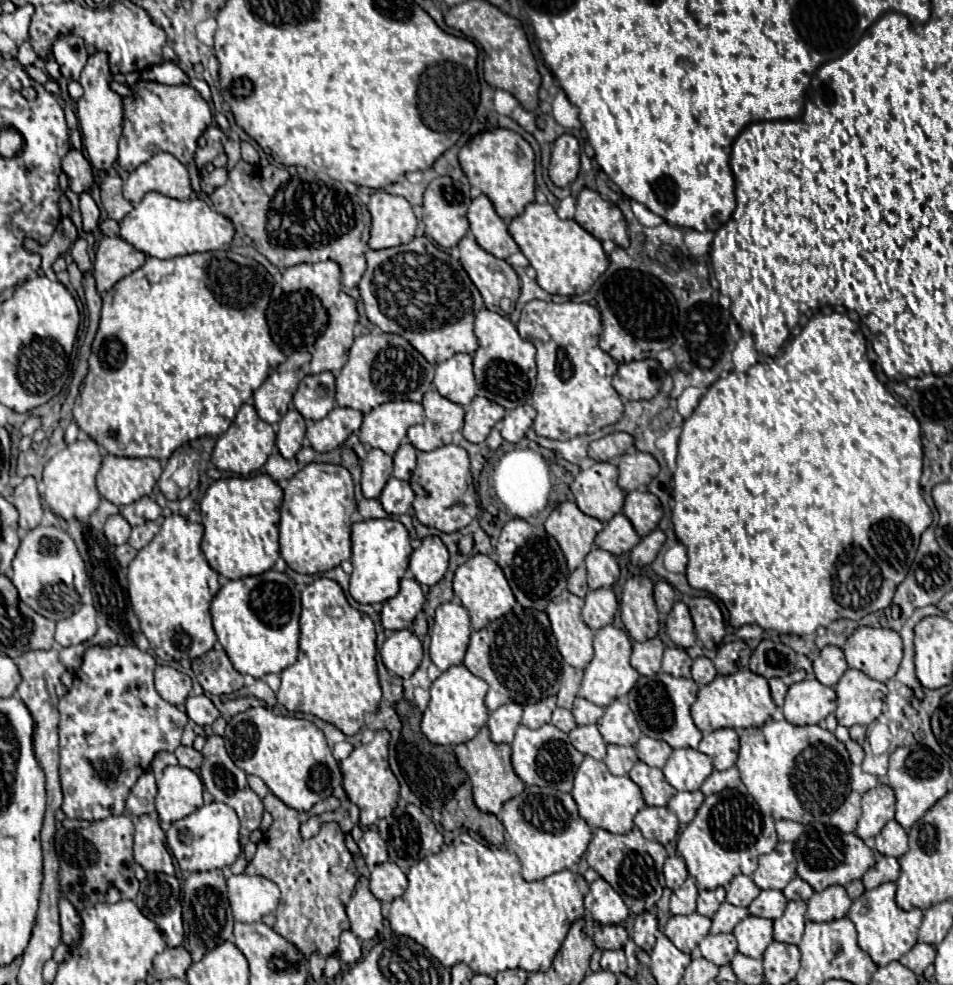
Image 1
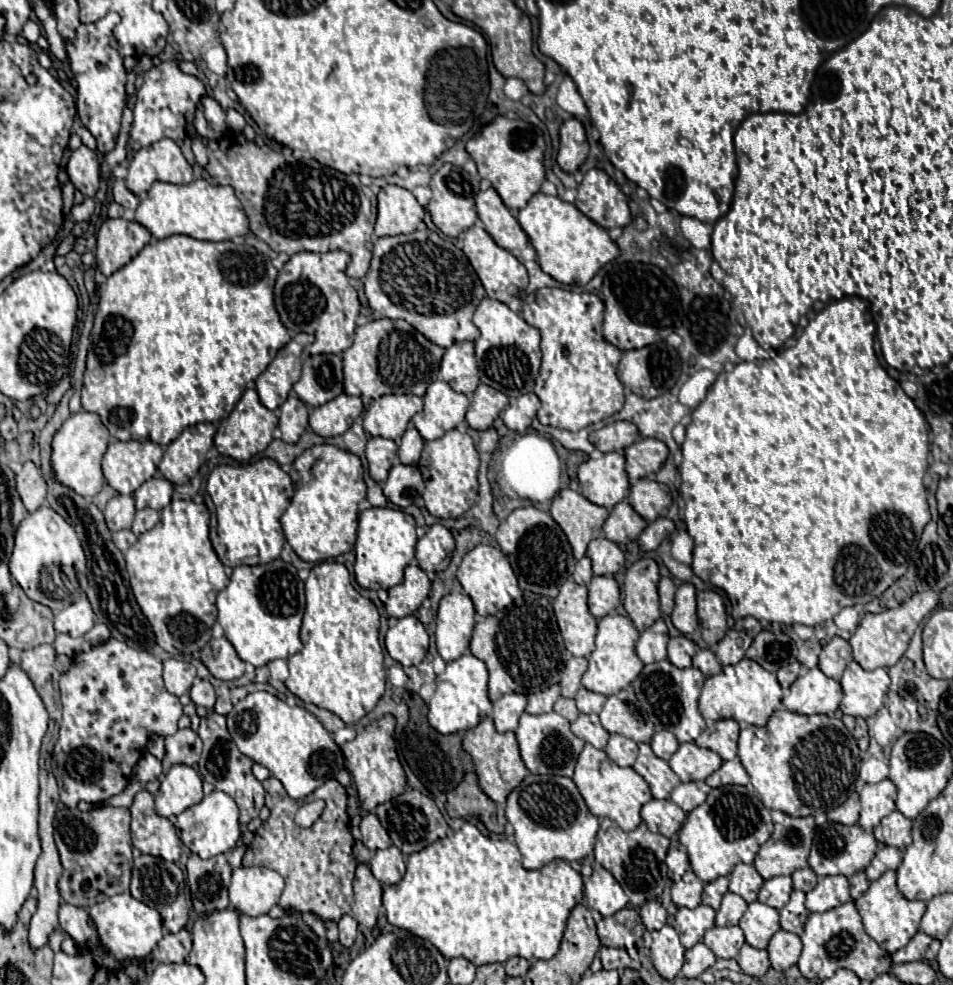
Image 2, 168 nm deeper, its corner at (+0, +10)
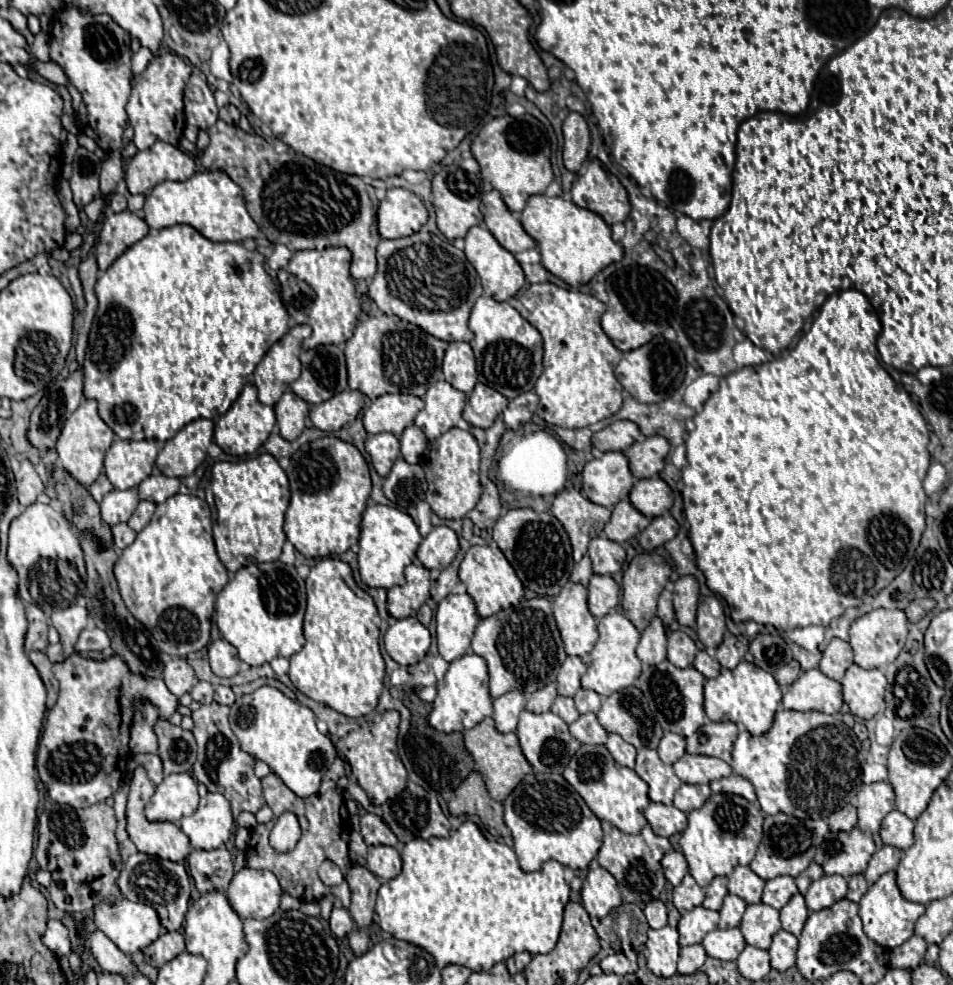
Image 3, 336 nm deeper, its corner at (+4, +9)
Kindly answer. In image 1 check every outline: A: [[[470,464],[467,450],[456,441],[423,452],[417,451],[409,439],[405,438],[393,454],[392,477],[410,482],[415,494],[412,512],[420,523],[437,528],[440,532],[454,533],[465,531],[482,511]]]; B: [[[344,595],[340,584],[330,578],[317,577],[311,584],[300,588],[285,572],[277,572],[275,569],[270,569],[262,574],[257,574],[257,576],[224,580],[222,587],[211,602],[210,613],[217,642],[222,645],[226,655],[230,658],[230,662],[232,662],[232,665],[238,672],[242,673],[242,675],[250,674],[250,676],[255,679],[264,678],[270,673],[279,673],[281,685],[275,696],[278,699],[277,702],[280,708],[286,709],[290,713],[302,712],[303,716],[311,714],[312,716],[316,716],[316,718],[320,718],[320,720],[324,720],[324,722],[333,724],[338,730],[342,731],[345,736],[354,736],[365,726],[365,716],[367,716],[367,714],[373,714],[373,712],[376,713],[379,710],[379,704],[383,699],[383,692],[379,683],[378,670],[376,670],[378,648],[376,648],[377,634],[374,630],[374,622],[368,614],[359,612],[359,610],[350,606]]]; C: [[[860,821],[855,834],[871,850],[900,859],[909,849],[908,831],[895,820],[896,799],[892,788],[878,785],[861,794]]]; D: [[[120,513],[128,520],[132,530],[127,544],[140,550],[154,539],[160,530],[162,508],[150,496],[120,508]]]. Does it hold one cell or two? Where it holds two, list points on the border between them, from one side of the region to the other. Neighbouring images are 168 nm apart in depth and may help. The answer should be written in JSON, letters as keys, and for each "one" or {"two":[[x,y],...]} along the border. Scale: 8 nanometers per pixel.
{"A":{"two":[[417,451],[416,465],[411,472],[409,481]]},"B":{"two":[[301,588],[297,656],[293,663],[279,673]]},"C":{"two":[[894,819],[891,819],[875,836],[875,848]]},"D":{"two":[[159,522],[157,520],[149,520],[132,527]]}}

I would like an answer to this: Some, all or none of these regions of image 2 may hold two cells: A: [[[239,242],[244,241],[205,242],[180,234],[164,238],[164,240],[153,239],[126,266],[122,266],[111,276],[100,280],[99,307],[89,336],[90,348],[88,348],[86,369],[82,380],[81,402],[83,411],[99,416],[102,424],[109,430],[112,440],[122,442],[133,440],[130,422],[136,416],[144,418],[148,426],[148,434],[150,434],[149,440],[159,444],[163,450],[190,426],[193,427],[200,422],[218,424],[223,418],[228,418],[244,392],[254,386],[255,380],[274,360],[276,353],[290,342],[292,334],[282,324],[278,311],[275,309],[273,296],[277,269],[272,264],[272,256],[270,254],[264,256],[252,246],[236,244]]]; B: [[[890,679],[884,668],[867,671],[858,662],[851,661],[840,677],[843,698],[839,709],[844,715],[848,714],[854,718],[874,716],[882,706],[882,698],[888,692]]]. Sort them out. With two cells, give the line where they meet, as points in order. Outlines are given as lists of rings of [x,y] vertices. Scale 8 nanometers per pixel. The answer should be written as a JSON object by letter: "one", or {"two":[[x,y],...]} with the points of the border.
{"A":"one","B":"one"}

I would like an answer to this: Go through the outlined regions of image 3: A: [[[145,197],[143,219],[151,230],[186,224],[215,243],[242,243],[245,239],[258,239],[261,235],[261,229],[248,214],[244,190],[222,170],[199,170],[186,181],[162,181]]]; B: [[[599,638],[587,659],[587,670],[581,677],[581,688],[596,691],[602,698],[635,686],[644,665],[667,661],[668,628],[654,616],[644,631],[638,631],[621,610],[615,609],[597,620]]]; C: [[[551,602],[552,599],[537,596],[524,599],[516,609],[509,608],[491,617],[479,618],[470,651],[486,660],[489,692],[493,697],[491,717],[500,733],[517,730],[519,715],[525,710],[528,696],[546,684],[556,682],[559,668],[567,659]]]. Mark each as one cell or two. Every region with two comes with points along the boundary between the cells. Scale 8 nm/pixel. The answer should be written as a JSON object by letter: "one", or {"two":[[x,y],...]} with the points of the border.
{"A":"one","B":{"two":[[641,632],[635,648],[635,655],[643,665]]},"C":{"two":[[527,697],[520,690],[510,690],[493,699]]}}

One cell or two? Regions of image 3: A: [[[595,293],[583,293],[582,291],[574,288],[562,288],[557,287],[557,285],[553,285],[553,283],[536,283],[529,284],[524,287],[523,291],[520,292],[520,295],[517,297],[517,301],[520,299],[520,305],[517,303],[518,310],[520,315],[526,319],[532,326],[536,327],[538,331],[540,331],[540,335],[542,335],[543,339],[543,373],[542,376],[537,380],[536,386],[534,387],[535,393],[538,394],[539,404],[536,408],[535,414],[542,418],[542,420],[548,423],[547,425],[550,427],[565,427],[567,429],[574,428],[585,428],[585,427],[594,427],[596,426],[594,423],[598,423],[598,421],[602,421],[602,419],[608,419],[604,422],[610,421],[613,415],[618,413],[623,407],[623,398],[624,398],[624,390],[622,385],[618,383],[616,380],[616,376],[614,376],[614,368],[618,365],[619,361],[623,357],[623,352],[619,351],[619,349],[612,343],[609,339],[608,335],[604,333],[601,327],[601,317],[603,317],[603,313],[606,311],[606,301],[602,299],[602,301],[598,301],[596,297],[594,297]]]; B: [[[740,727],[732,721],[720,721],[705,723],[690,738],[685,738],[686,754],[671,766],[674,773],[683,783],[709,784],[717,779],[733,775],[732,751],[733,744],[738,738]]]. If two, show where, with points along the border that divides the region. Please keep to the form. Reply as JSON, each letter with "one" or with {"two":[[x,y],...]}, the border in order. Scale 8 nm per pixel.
{"A":"one","B":{"two":[[687,753],[715,756],[722,758],[730,764]]}}

